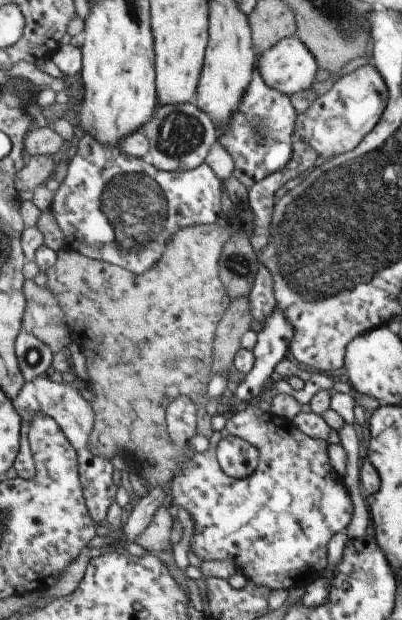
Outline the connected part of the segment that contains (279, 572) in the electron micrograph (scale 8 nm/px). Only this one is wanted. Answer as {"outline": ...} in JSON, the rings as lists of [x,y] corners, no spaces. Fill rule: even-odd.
{"outline":[[[258,406],[241,407],[239,411],[233,411],[228,414],[227,425],[219,432],[214,432],[214,435],[209,440],[209,447],[205,452],[198,452],[187,461],[187,464],[175,475],[175,478],[170,482],[170,506],[174,509],[176,506],[183,507],[195,521],[195,532],[193,540],[190,542],[190,551],[193,561],[222,561],[230,559],[236,574],[244,574],[248,580],[252,580],[256,585],[266,586],[270,591],[284,589],[288,591],[290,588],[302,587],[313,583],[318,579],[320,574],[327,566],[327,550],[328,543],[331,539],[340,535],[350,523],[351,515],[353,514],[353,506],[351,504],[348,492],[346,492],[343,478],[328,464],[328,454],[326,454],[326,446],[328,444],[321,439],[310,439],[296,431],[292,422],[288,419],[284,420],[276,418],[272,424],[272,415],[266,414],[258,408]],[[224,437],[239,437],[245,439],[249,444],[256,446],[260,452],[260,463],[255,474],[252,474],[246,479],[231,478],[224,472],[217,458],[217,447]]]}

